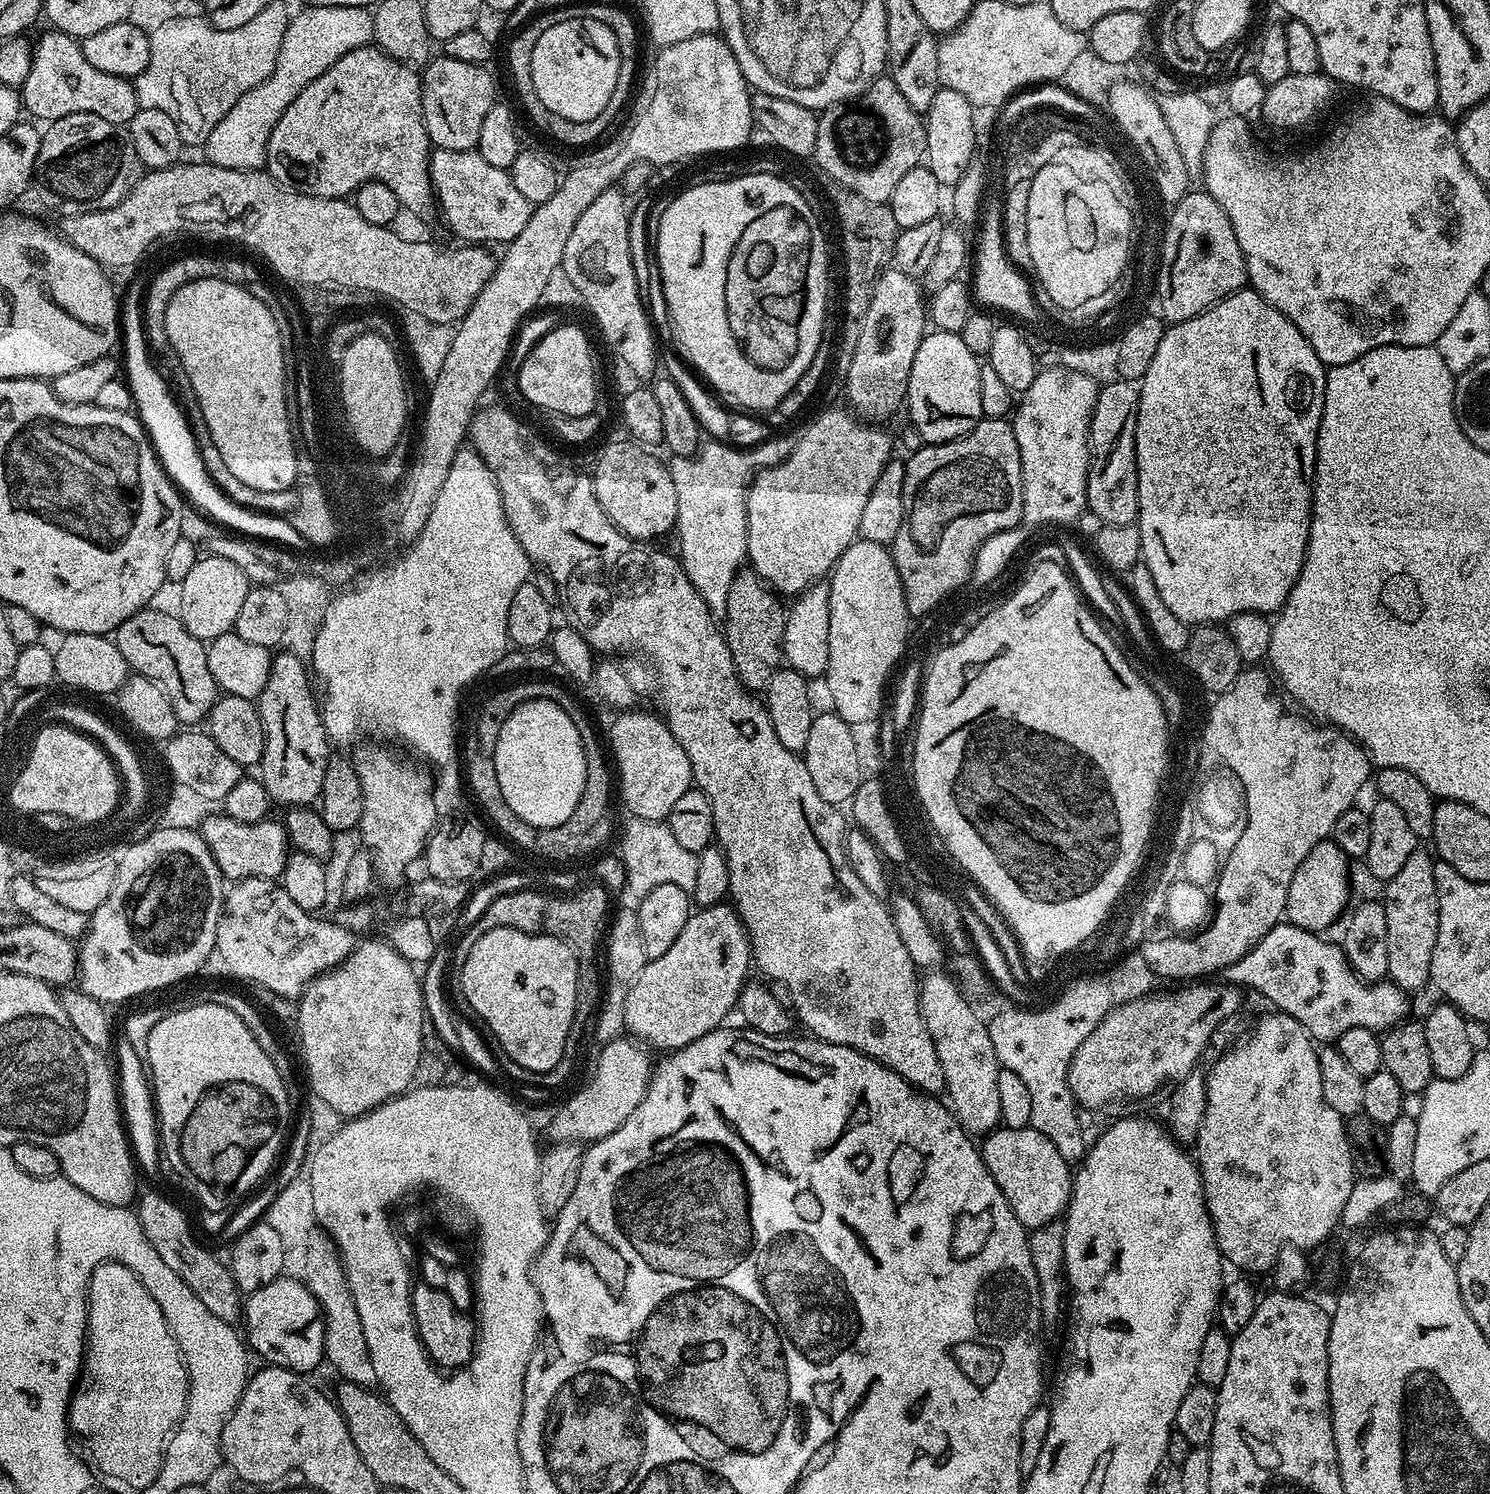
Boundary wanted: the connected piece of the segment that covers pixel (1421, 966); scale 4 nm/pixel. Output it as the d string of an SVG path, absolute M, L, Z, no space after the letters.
M1418 850L1410 854L1402 870L1383 885L1386 934L1390 934L1387 979L1409 994L1415 994L1423 984L1429 983L1430 958L1434 954L1434 942L1438 942L1438 890L1434 882L1436 860L1433 853L1428 852Z

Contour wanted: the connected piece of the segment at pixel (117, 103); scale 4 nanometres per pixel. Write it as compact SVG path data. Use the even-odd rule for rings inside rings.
M47 30L40 36L40 41L35 41L32 50L32 65L30 74L26 77L22 89L22 108L25 113L28 112L37 121L51 122L69 116L75 112L85 112L86 114L98 114L98 118L106 118L106 122L114 122L121 126L127 126L134 118L134 114L141 108L136 97L135 83L127 76L115 76L106 74L96 67L90 66L82 54L79 43L73 37L67 36L65 32Z

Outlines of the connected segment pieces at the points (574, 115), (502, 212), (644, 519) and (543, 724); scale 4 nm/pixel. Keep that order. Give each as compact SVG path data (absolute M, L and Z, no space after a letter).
M588 17L561 22L547 30L534 49L534 90L546 110L563 119L586 122L606 110L618 79L619 62L618 42L602 22Z
M435 149L429 162L429 178L432 179L438 212L440 208L449 230L460 239L457 241L472 246L507 245L508 241L522 234L534 207L514 187L511 171L490 166L478 150L459 152Z
M624 440L608 444L601 450L596 469L590 472L594 494L604 513L610 516L610 522L620 524L620 528L632 532L632 536L652 536L652 532L664 532L664 528L672 524L674 491L668 464L652 453L655 451Z
M548 699L528 700L506 718L490 755L498 774L498 786L502 786L502 798L506 798L506 806L514 810L516 818L532 828L556 828L574 814L583 787L587 784L587 768L590 765L590 759L584 753L584 742L585 737L571 721L570 714Z

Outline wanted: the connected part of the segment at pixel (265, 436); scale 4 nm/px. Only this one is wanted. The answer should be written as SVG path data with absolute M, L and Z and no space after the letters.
M202 278L176 291L174 298L170 298L170 306L166 306L164 317L170 346L178 354L190 378L190 386L194 386L210 438L214 438L214 446L218 446L226 470L230 470L238 482L254 486L254 490L289 491L296 478L298 451L292 441L294 424L288 421L290 403L284 396L281 339L268 307L241 284Z

